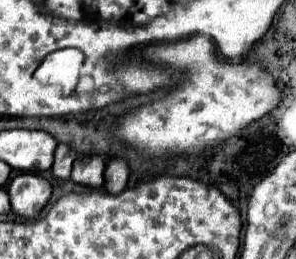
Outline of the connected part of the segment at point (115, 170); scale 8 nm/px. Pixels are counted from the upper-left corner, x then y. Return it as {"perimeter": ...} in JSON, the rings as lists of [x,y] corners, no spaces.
{"perimeter":[[[113,159],[105,169],[105,189],[113,195],[121,193],[129,179],[129,165],[125,159]]]}

